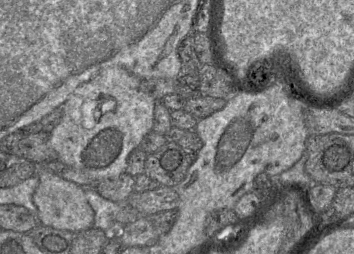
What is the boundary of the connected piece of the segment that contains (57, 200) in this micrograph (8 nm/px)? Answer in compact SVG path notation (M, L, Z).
M36 166L39 184L33 194L33 202L37 208L38 223L57 230L68 230L78 233L94 226L94 211L87 202L84 187L66 180L59 175Z

